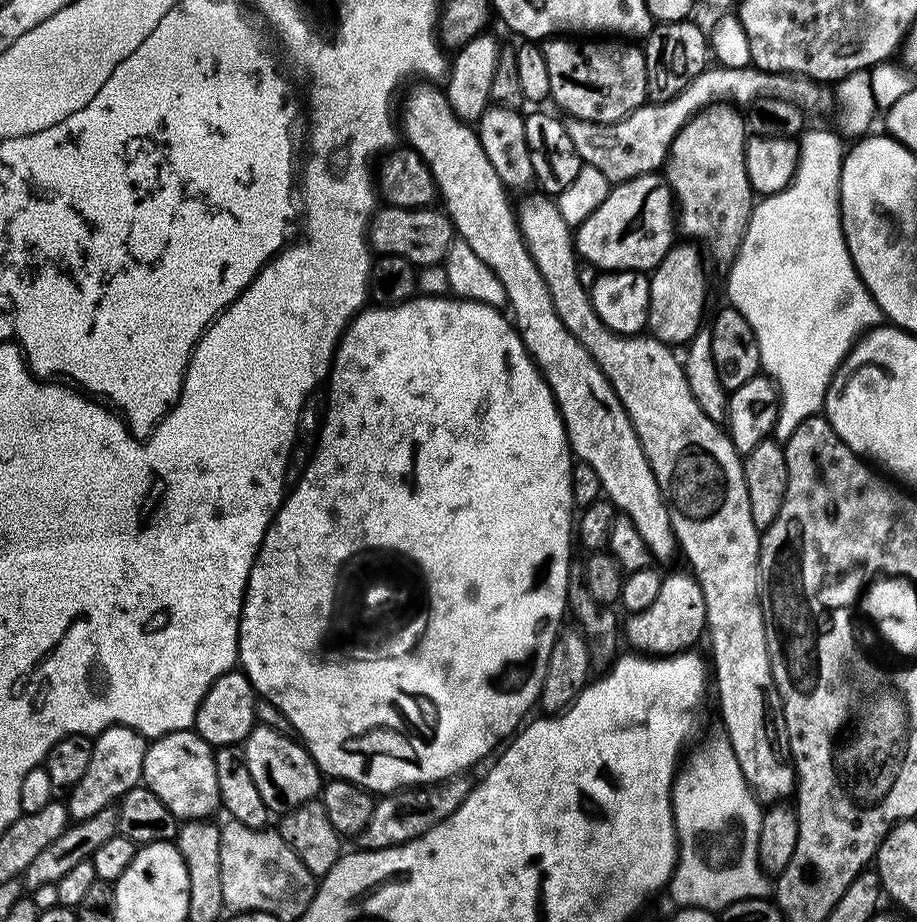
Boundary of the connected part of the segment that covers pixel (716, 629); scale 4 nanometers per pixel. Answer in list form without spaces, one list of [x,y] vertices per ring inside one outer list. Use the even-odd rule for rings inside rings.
[[[539,194],[540,196],[528,196],[521,204],[518,204],[518,219],[520,221],[520,233],[524,235],[526,246],[530,250],[530,254],[534,258],[534,262],[538,266],[538,270],[542,274],[542,278],[546,282],[546,290],[550,290],[550,302],[554,302],[554,310],[558,314],[558,318],[562,318],[562,326],[566,326],[566,330],[570,330],[570,334],[574,334],[574,338],[578,338],[578,342],[582,342],[582,346],[586,346],[586,350],[590,354],[590,358],[594,358],[594,362],[602,370],[604,377],[610,382],[610,386],[614,390],[614,394],[618,394],[618,398],[622,402],[622,406],[626,410],[626,414],[630,418],[630,422],[634,426],[634,430],[638,434],[638,442],[642,442],[642,450],[646,454],[646,458],[650,462],[650,470],[654,470],[654,478],[658,482],[658,490],[662,494],[662,498],[668,504],[668,513],[670,514],[670,522],[672,529],[676,535],[676,543],[679,551],[684,552],[684,556],[688,559],[687,567],[693,576],[700,583],[702,594],[706,598],[706,618],[708,619],[707,635],[712,635],[712,660],[710,658],[711,667],[716,667],[716,696],[720,699],[720,720],[724,723],[722,728],[723,735],[728,737],[730,746],[734,750],[734,758],[738,758],[738,766],[742,766],[742,774],[746,778],[748,787],[752,789],[753,796],[764,806],[772,806],[777,802],[787,801],[788,796],[791,797],[796,791],[796,767],[792,764],[792,755],[788,753],[788,731],[786,730],[786,722],[784,721],[784,711],[782,710],[782,701],[776,689],[774,682],[774,674],[770,666],[770,654],[766,646],[766,626],[764,625],[764,610],[760,599],[760,537],[761,529],[754,526],[754,518],[750,518],[750,498],[746,494],[746,478],[744,477],[744,466],[742,463],[741,453],[736,451],[736,447],[732,445],[732,438],[727,431],[717,421],[706,418],[706,414],[702,414],[702,406],[698,406],[698,402],[694,402],[694,394],[690,394],[690,386],[686,382],[686,374],[681,357],[675,356],[673,349],[669,345],[657,340],[655,336],[648,334],[637,334],[634,336],[624,336],[620,332],[611,332],[602,322],[602,318],[598,318],[598,314],[592,305],[592,298],[589,289],[584,288],[578,280],[576,269],[578,267],[578,257],[576,254],[576,245],[574,243],[574,232],[568,226],[566,220],[559,212],[557,201],[551,195]]]

